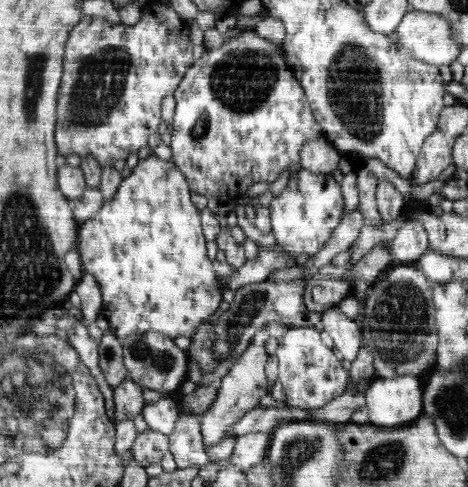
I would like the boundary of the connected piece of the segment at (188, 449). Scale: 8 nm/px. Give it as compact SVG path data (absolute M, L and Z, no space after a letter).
M180 411L173 431L168 435L177 469L185 470L192 466L206 466L212 463L205 452L203 436L200 430L201 415L192 415L190 411Z

